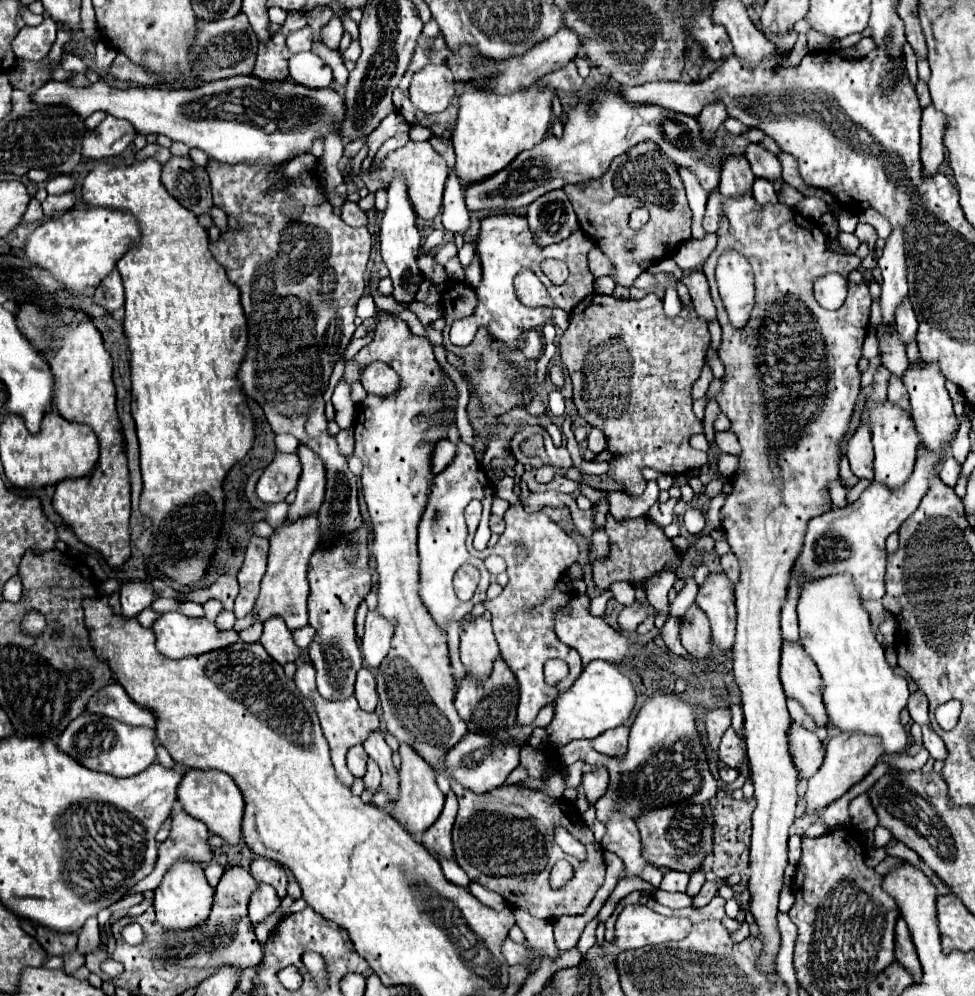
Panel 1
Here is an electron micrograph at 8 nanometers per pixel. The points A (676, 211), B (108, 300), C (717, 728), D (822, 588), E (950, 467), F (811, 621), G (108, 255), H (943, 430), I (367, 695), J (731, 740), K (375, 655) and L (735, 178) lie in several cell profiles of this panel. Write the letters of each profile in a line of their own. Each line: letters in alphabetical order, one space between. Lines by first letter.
A
B
C
D F
E
G
H
I
J
K
L

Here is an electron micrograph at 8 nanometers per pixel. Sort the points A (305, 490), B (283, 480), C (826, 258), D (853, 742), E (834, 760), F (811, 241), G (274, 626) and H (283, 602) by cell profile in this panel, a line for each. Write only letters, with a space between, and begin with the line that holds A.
A
B
C F
D E
G
H

